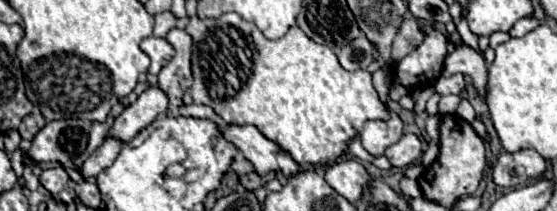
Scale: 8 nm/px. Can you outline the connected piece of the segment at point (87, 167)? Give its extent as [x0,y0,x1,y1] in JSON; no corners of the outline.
[80,138,120,180]

